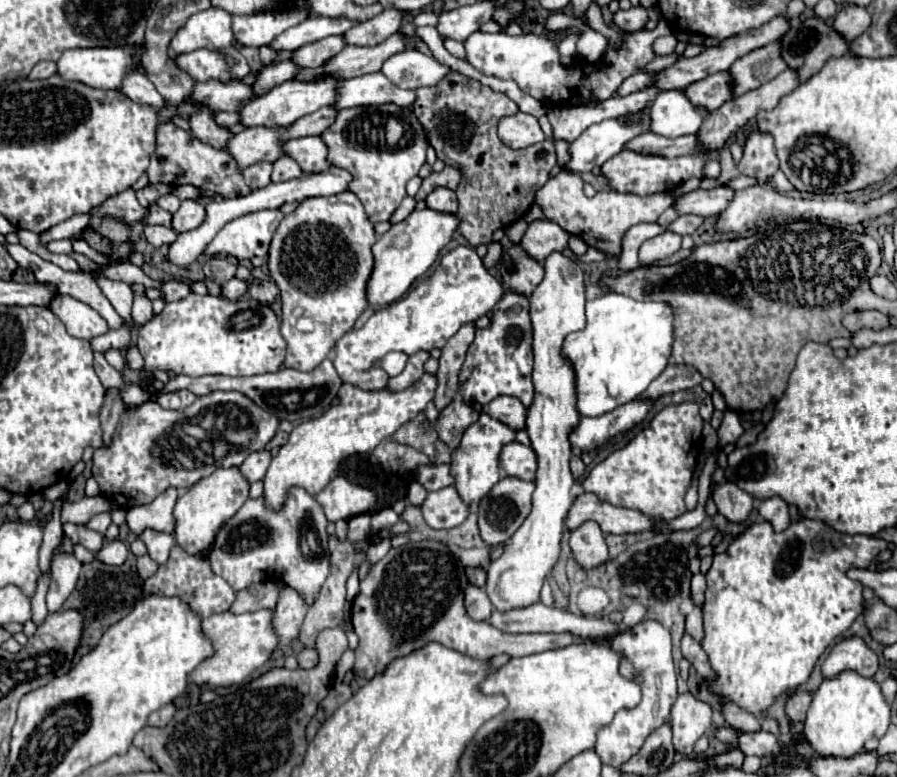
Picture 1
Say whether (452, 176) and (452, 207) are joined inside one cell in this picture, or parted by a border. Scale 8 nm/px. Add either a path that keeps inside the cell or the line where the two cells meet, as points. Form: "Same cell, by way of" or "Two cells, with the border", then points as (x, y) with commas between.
Two cells, with the border (425, 200), (426, 197), (434, 189), (437, 189), (438, 187), (445, 187), (446, 189), (455, 190)

